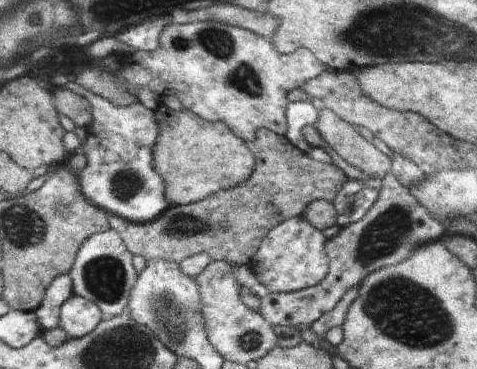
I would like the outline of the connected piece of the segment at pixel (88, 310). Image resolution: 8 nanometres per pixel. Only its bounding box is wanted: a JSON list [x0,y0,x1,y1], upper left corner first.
[59,294,103,339]

